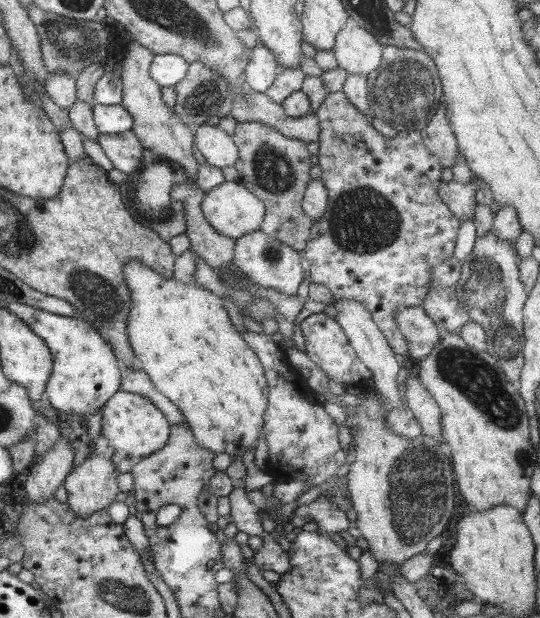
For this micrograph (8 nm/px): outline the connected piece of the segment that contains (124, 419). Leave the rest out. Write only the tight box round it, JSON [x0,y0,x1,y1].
[102,389,172,464]

